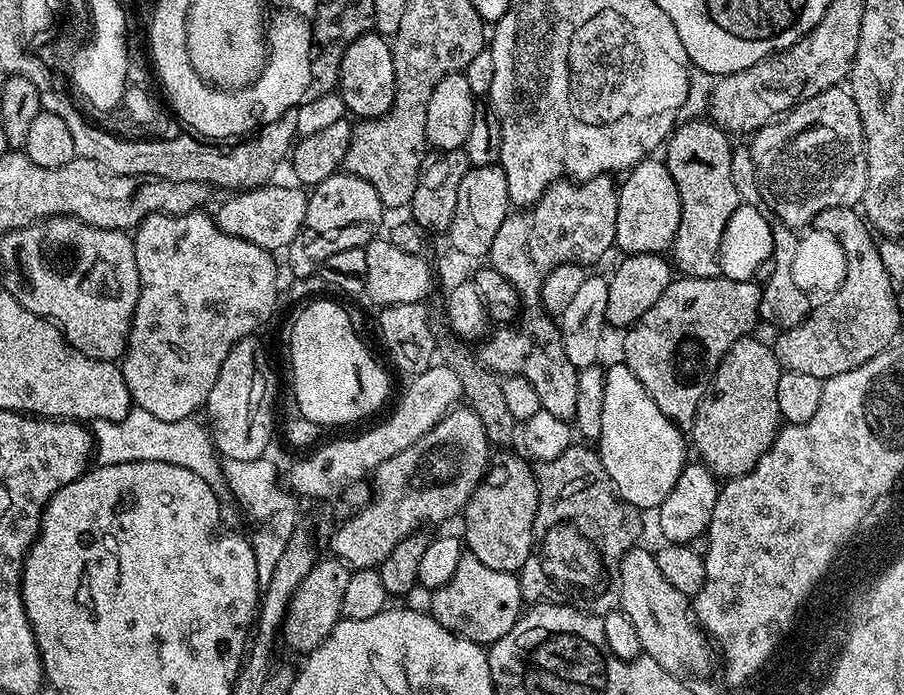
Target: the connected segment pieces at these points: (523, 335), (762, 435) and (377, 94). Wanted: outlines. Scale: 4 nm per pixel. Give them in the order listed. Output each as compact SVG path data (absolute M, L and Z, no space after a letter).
M543 310L537 312L525 311L511 326L500 326L496 333L478 349L478 359L489 372L506 376L524 376L534 391L538 393L538 402L543 411L554 414L554 418L571 421L576 414L578 406L578 378L580 373L566 358L566 346L562 346L560 325L549 313Z
M752 334L743 336L741 340L733 342L730 350L726 350L716 368L708 393L702 398L690 425L690 444L691 447L692 444L696 447L696 452L700 455L697 456L699 463L708 467L717 478L741 476L755 468L758 458L762 458L782 427L782 417L778 410L778 378L782 369L776 361L773 345L763 344L754 337Z
M375 30L354 38L354 42L344 48L338 69L338 91L345 109L360 120L385 116L392 109L395 89L391 43Z

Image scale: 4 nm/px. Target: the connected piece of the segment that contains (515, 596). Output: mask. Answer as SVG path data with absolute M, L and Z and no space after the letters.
M465 551L464 557L458 562L454 578L450 578L446 586L435 589L431 596L431 615L442 626L446 626L446 630L457 632L481 646L491 646L495 640L502 638L502 634L509 632L522 615L519 579L510 572L490 570L490 566L478 562L470 551Z

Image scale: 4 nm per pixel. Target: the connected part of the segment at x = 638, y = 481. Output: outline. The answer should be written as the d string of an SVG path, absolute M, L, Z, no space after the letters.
M617 362L605 371L598 451L604 472L612 479L620 499L641 510L659 509L666 494L674 490L674 482L678 482L678 474L682 474L686 463L686 436L680 432L683 431L658 410L654 398L646 394L627 364Z

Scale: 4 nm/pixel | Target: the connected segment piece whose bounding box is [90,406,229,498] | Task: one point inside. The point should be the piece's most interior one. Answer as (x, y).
(139, 437)

